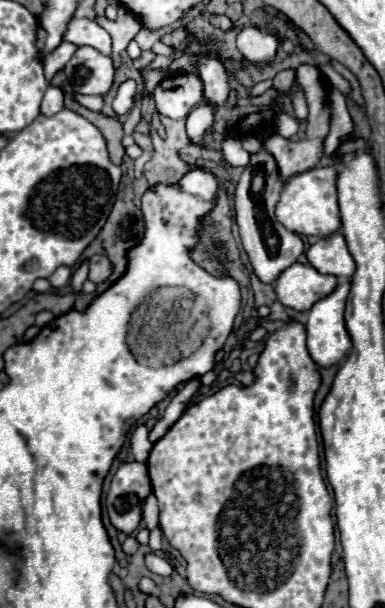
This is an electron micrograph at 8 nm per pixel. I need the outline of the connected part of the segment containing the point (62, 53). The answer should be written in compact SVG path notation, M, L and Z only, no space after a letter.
M63 42L57 50L53 50L47 58L43 59L44 74L48 81L51 81L59 68L65 66L65 62L75 54L77 46L71 42Z

